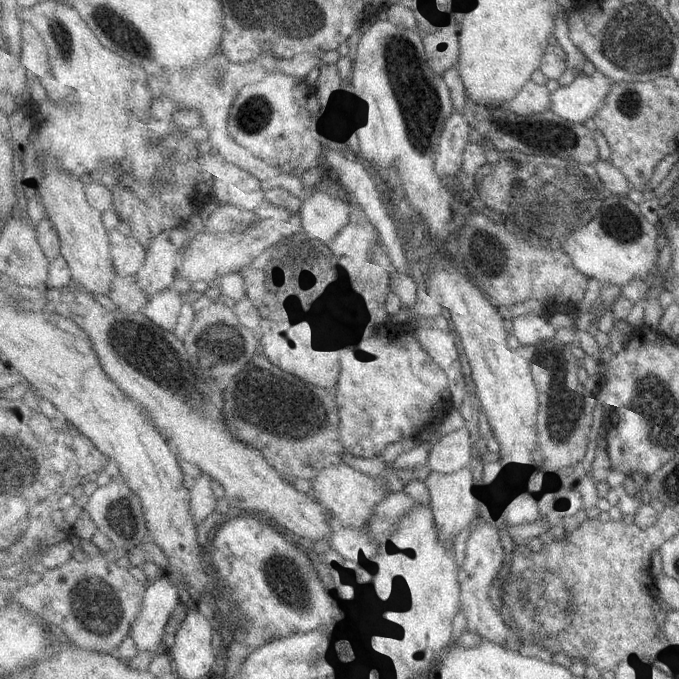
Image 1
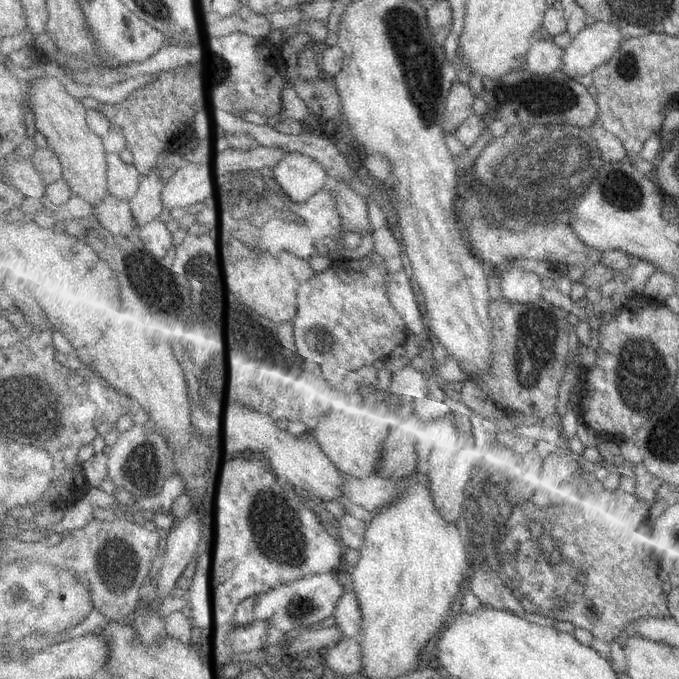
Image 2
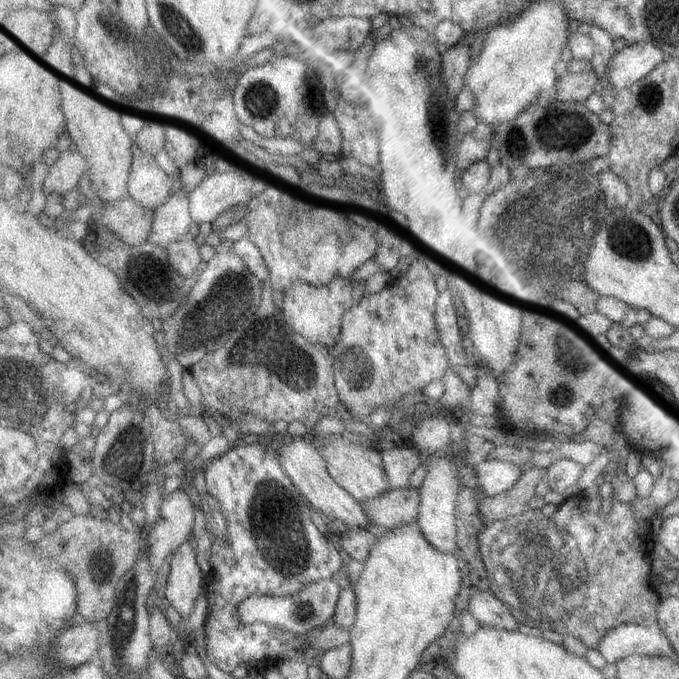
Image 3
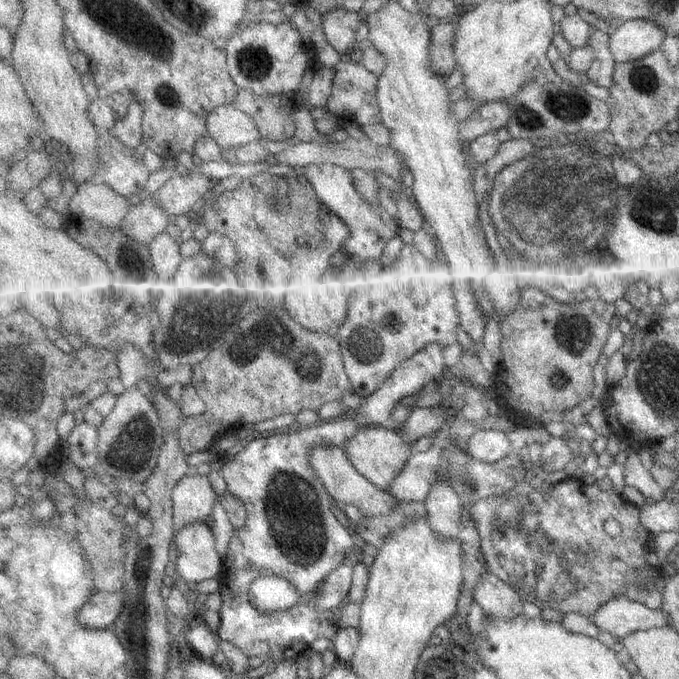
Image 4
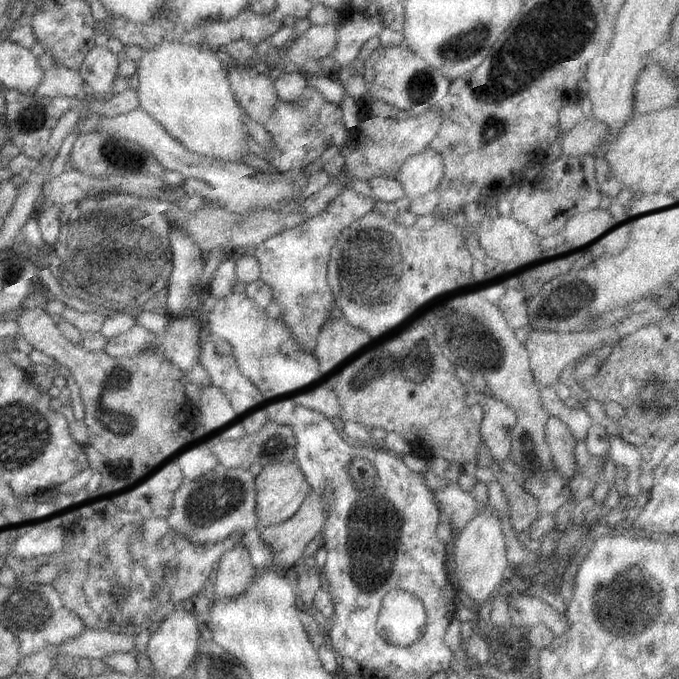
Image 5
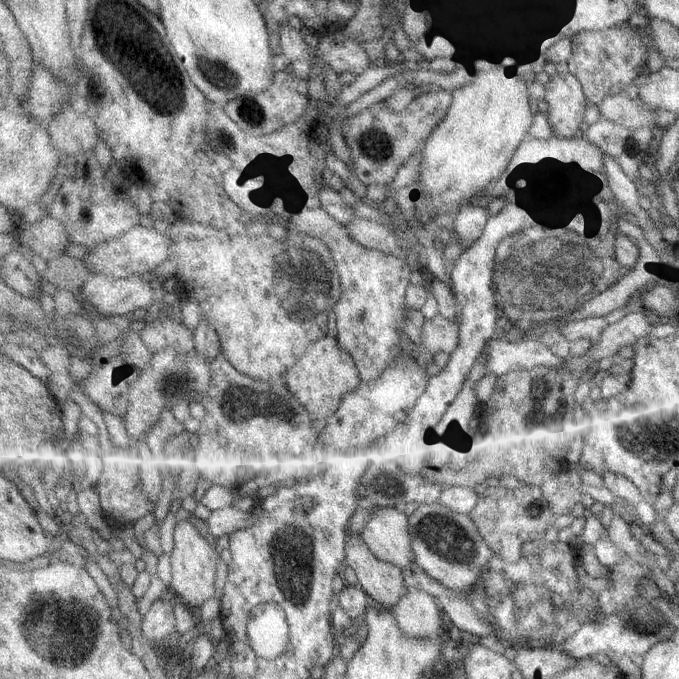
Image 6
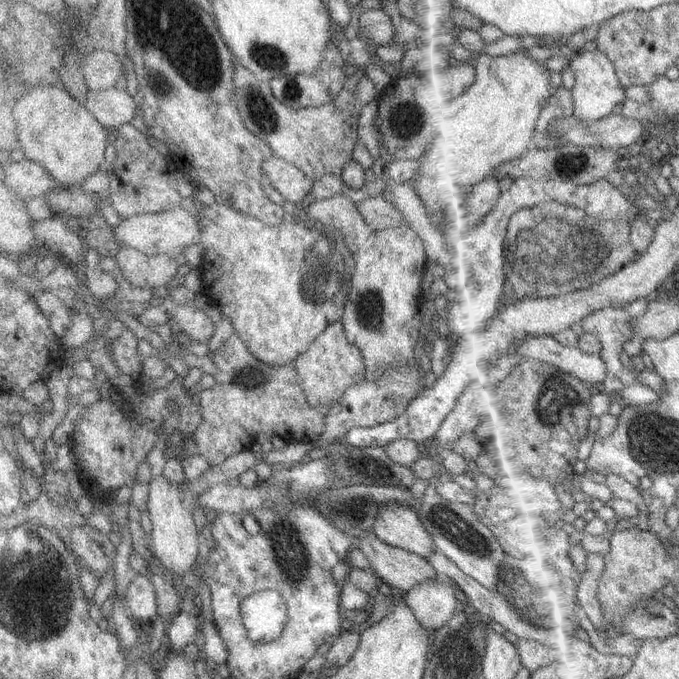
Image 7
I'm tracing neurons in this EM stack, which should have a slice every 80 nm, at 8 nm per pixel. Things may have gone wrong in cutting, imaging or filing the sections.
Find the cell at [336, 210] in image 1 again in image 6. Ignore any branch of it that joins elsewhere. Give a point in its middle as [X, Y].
[371, 314]

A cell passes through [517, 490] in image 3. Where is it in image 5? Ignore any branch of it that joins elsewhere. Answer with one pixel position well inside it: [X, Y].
[204, 510]

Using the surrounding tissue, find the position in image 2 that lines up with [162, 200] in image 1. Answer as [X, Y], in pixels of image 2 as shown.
[149, 127]

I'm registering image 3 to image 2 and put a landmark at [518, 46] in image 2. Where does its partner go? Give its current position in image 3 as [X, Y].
[536, 78]

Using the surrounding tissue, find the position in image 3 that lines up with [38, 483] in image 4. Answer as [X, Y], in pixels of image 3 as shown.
[37, 499]

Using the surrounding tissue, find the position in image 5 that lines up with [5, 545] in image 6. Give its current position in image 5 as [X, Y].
[676, 516]

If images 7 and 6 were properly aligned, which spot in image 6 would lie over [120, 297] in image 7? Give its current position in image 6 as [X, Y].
[97, 336]

